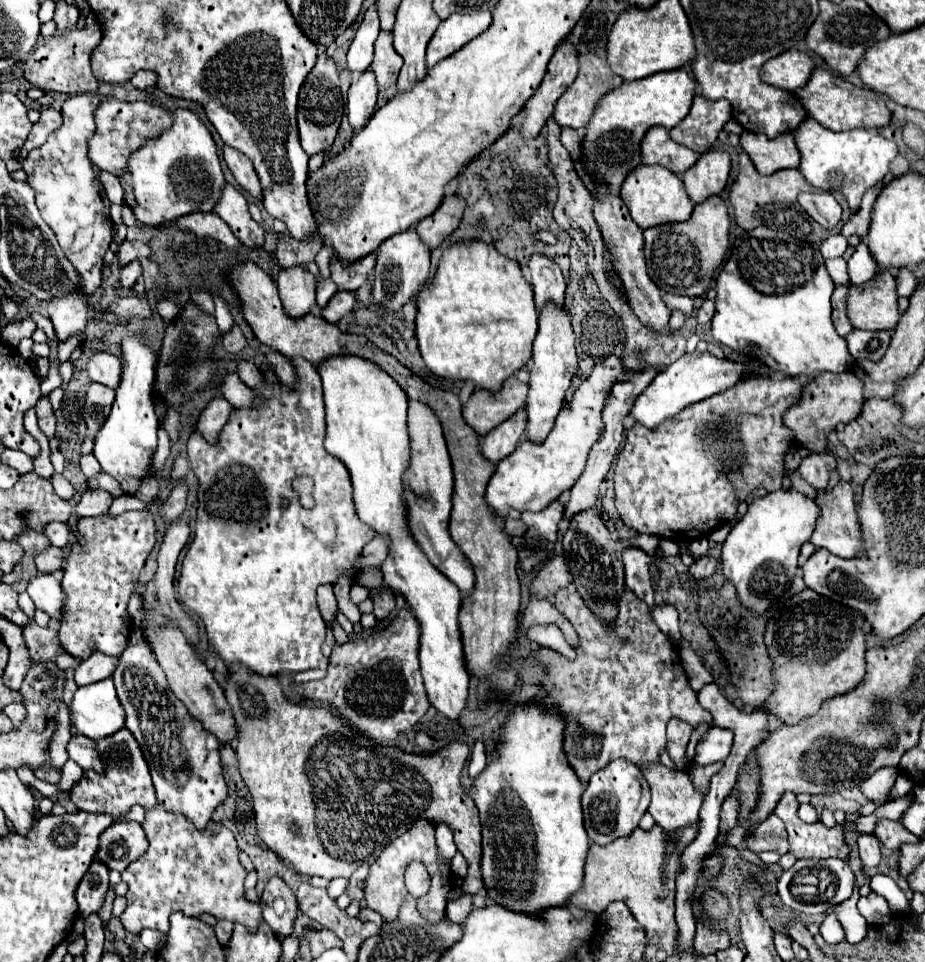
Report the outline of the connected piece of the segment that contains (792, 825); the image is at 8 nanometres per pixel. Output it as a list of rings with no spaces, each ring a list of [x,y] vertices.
[[[787,792],[775,806],[773,814],[779,816],[789,834],[789,854],[795,858],[845,858],[849,848],[845,844],[843,828],[825,828],[821,822],[807,824],[797,816],[799,802],[793,792]]]

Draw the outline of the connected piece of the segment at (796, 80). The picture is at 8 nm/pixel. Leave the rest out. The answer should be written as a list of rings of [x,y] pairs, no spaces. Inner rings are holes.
[[[791,48],[779,54],[777,58],[771,58],[761,68],[761,78],[771,86],[779,86],[781,90],[795,92],[797,88],[803,88],[803,84],[807,84],[813,68],[815,62],[809,54]]]

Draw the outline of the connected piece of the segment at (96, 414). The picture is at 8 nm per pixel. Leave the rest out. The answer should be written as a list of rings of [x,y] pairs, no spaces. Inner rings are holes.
[[[97,382],[89,384],[87,398],[85,398],[85,412],[87,412],[85,422],[87,422],[89,434],[95,434],[103,426],[103,422],[107,420],[107,416],[111,412],[113,400],[115,400],[113,388],[107,388]]]

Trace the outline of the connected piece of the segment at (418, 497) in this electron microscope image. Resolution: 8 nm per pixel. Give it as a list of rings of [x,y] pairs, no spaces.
[[[409,398],[409,432],[411,432],[411,466],[407,470],[407,504],[409,504],[409,524],[419,546],[427,554],[429,562],[445,574],[463,596],[473,592],[475,572],[461,548],[451,540],[449,534],[449,514],[453,496],[453,468],[449,452],[445,446],[445,436],[437,416],[427,404]]]

